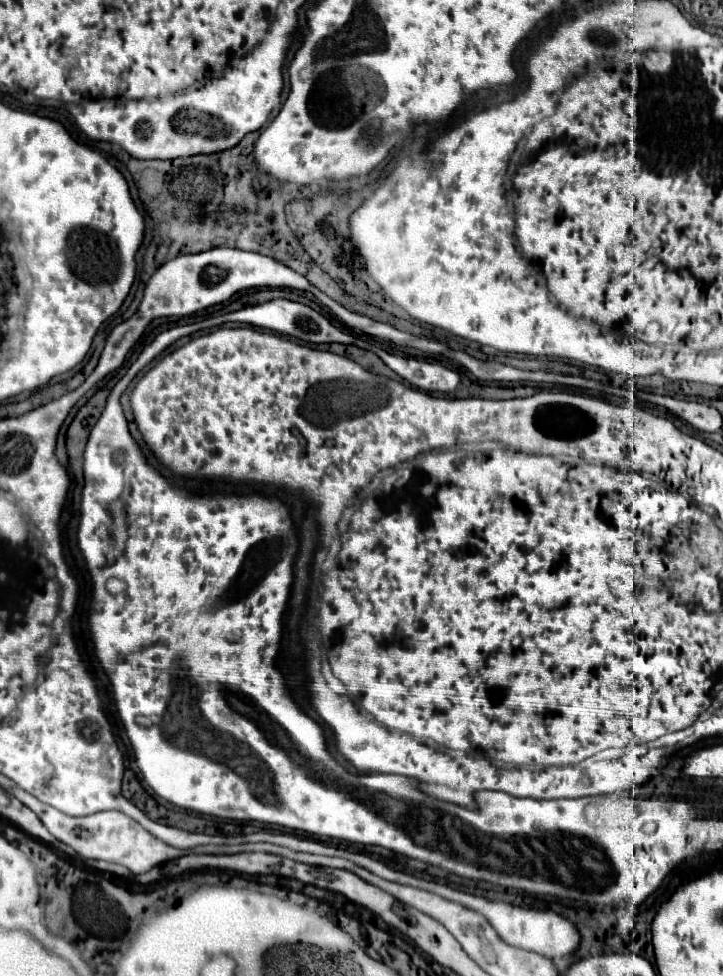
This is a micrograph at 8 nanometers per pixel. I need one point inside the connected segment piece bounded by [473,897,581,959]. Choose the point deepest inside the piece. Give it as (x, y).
(546, 933)

